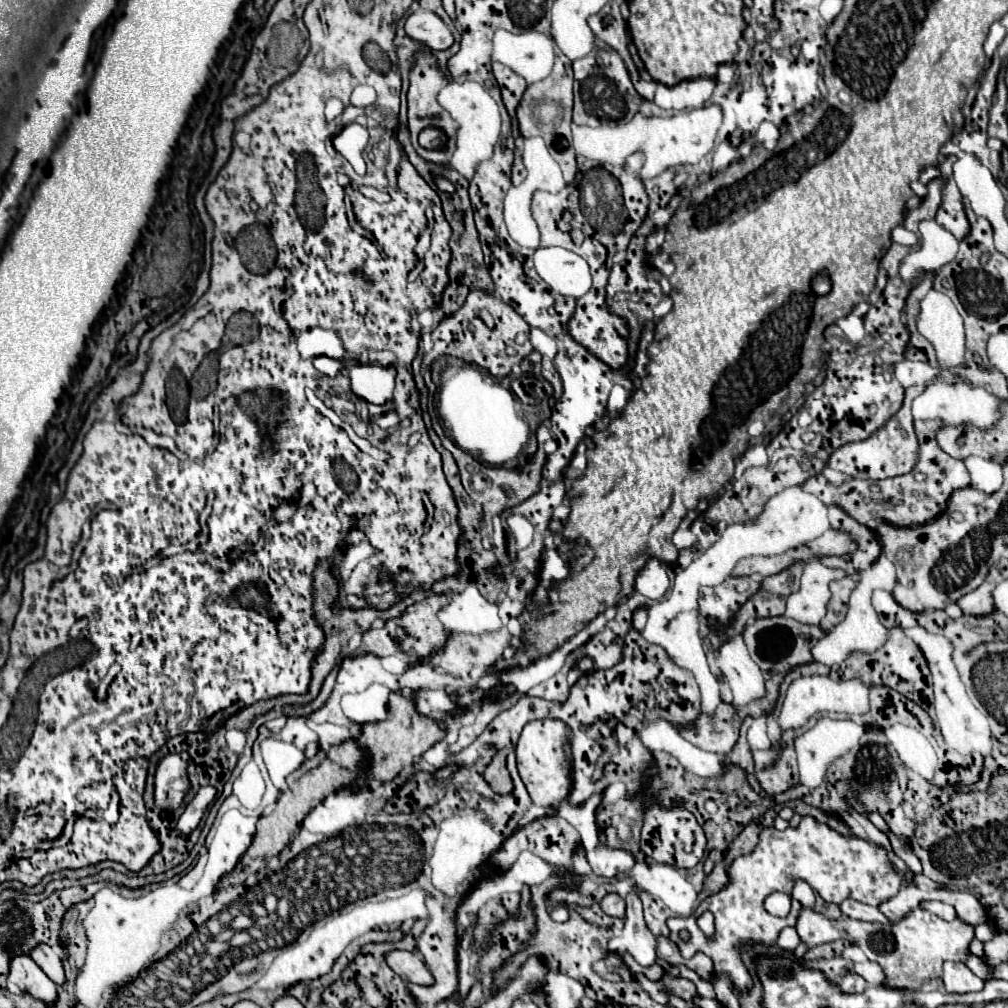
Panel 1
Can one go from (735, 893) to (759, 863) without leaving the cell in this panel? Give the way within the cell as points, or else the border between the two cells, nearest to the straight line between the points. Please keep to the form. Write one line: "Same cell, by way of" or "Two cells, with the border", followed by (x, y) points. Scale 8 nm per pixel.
Same cell, by way of (741, 876)

